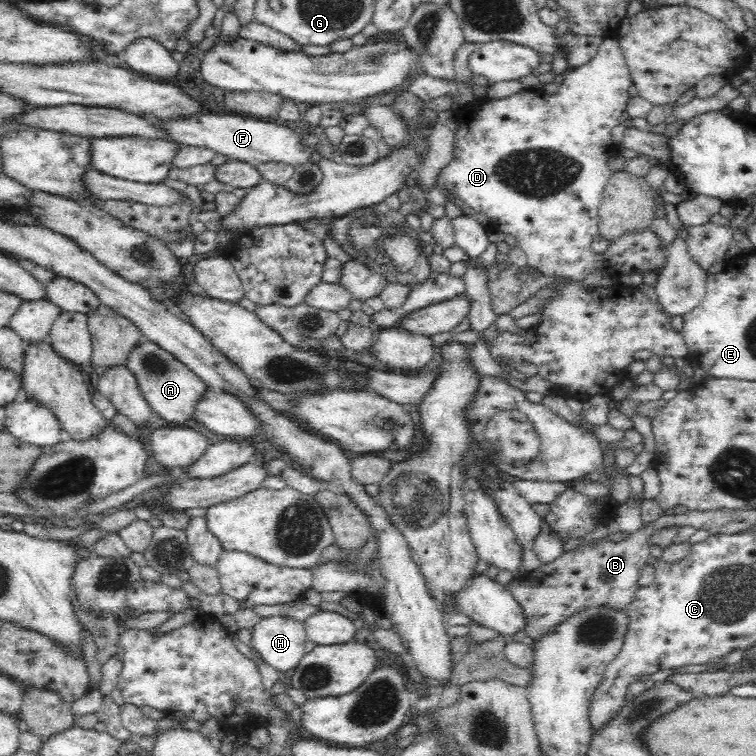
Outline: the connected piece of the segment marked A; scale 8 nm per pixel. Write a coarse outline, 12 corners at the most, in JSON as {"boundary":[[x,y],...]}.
{"boundary":[[142,339],[126,366],[168,424],[192,418],[206,383]]}

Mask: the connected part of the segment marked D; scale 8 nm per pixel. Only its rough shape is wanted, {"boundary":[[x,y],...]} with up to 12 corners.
{"boundary":[[616,37],[456,112],[435,186],[582,281],[633,82]]}

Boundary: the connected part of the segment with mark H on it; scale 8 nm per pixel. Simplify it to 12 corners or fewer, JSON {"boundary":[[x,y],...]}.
{"boundary":[[281,615],[252,627],[268,666],[292,670],[306,654],[303,622]]}

